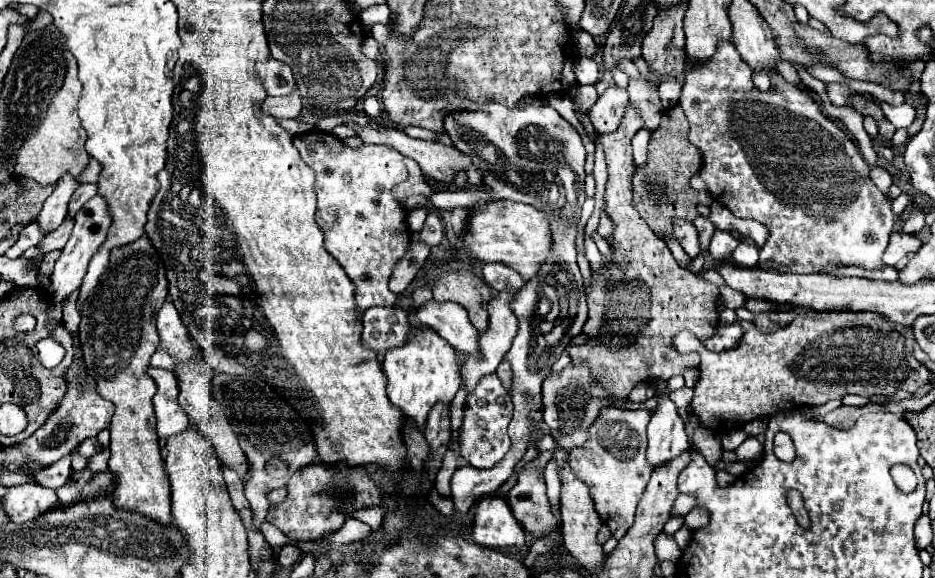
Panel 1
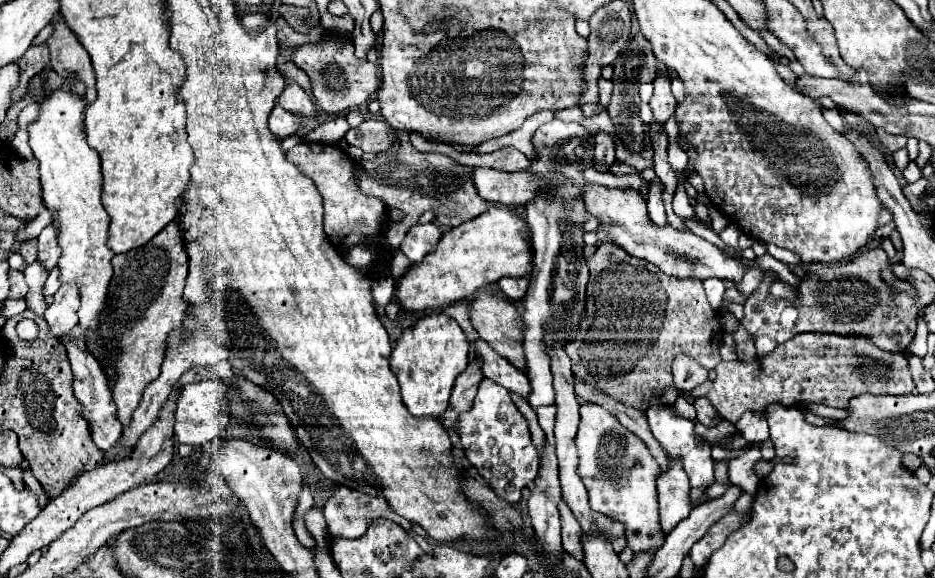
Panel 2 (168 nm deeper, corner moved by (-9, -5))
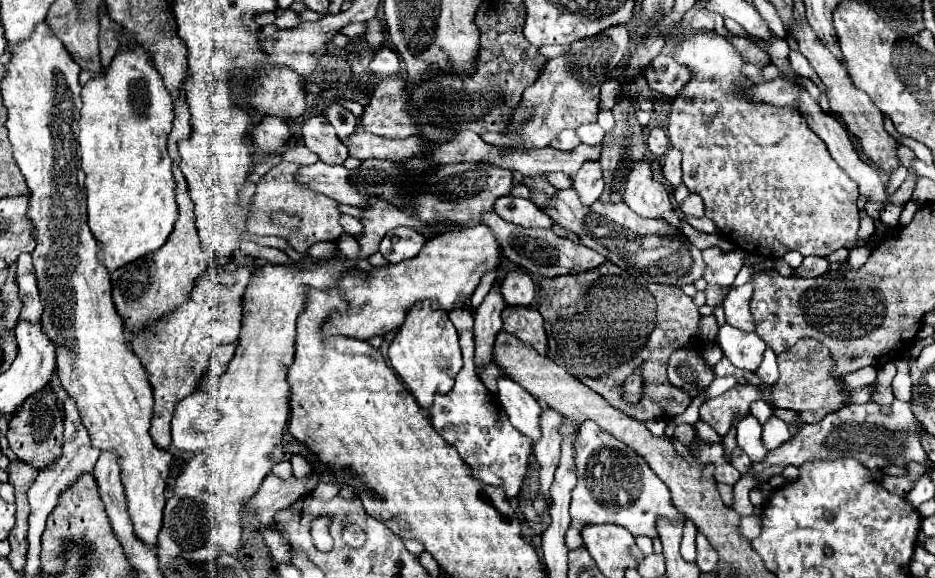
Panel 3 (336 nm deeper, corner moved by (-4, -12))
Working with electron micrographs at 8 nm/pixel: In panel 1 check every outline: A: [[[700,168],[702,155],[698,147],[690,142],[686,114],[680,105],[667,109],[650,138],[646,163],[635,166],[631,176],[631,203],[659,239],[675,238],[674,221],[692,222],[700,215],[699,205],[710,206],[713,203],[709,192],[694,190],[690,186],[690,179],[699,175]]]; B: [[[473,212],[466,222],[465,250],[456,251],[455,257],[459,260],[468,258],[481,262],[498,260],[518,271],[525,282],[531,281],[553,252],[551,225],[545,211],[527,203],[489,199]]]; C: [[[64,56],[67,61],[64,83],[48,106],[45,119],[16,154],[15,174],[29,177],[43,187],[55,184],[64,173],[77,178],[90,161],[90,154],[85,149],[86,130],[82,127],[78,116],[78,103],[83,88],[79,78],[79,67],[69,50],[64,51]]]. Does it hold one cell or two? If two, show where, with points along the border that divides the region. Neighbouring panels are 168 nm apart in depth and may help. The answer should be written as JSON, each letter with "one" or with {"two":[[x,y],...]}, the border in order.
{"A":"one","B":"one","C":"one"}

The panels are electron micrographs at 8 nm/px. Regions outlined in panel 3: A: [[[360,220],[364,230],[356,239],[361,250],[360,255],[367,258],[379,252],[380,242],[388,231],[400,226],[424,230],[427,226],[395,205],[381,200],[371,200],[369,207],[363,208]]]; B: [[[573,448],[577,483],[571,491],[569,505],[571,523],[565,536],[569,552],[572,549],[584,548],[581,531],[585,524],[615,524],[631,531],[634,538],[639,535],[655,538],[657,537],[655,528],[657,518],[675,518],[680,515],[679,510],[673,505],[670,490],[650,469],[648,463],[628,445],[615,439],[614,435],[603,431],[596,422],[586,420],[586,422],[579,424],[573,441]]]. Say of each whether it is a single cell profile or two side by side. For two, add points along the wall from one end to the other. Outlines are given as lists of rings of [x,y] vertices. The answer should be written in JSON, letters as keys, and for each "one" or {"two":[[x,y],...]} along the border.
{"A":"one","B":"one"}

